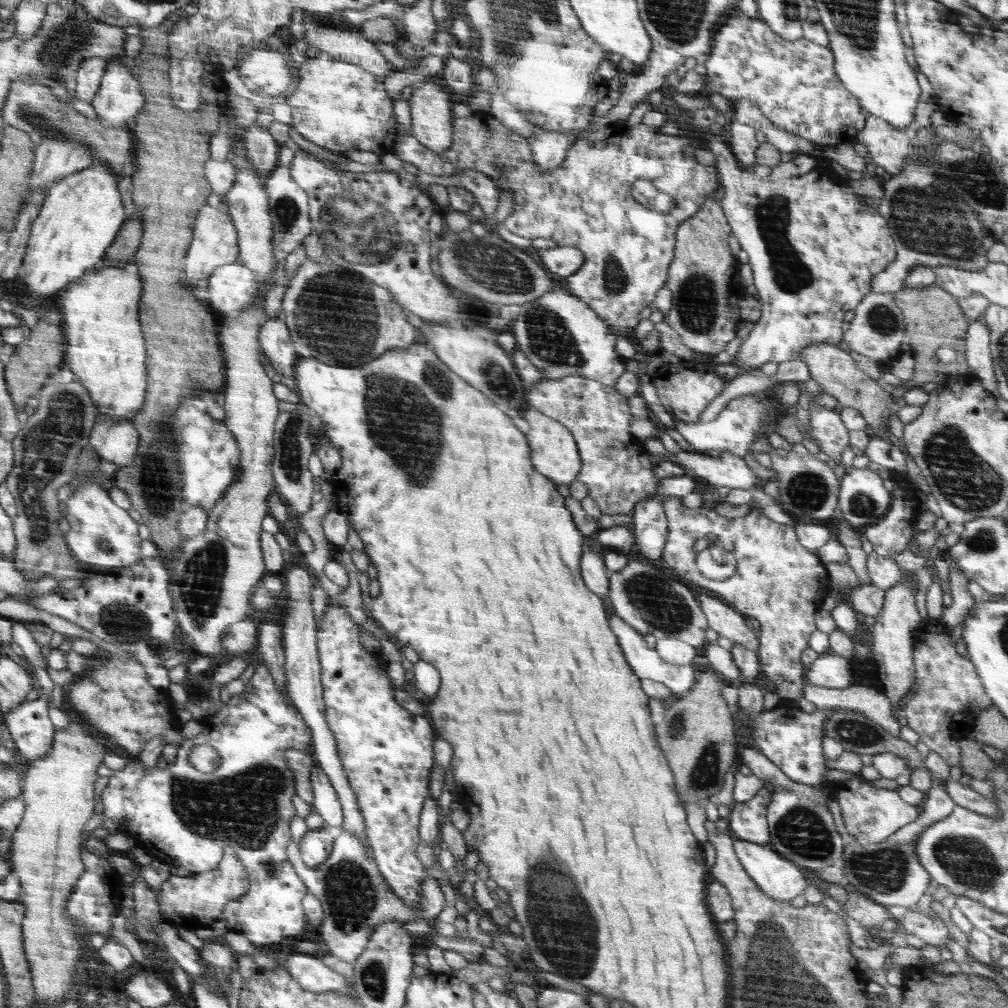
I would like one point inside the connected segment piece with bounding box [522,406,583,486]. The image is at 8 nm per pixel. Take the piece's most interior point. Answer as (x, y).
(554, 452)

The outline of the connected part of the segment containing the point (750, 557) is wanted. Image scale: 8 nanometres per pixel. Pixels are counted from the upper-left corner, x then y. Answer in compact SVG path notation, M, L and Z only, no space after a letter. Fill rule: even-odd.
M669 496L662 502L670 535L662 554L665 568L681 577L686 584L694 584L718 594L730 608L760 622L763 638L756 650L757 657L761 671L774 682L782 702L800 700L804 696L817 708L860 711L880 724L891 736L900 737L902 720L894 717L891 702L880 690L864 683L852 684L844 689L826 688L810 682L806 685L802 652L809 647L810 634L818 628L814 626L815 614L830 590L827 567L819 555L802 545L794 536L792 526L782 524L780 528L780 524L768 520L758 506L750 505L750 512L743 518L730 519L716 513L712 506L688 509L683 506L681 499ZM706 535L715 535L720 540L720 546L735 556L736 568L731 577L712 580L695 569L696 554L692 547Z

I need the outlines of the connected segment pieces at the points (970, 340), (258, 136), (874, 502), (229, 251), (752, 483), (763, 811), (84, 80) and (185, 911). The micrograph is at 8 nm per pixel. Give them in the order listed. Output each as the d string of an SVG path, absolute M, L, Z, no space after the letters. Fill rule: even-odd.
M972 320L971 328L968 329L967 336L967 363L970 373L984 383L992 394L999 397L997 386L998 381L992 370L991 350L989 349L990 330L981 320Z
M254 122L244 135L244 153L256 175L266 177L278 163L279 145L267 128Z
M869 469L848 470L840 480L837 498L832 518L843 519L852 528L878 525L891 506L880 476Z
M206 205L200 211L199 220L196 223L195 240L192 250L189 250L186 276L188 288L198 284L200 280L210 280L214 271L222 266L234 264L238 260L237 230L234 217L230 211L220 210L214 206Z
M680 450L678 453L670 451L676 460L688 470L693 471L696 477L704 478L710 485L715 487L728 487L729 489L755 490L764 482L745 464L745 460L733 456L728 452L721 452L719 458L712 458L705 452L696 453L690 450Z
M768 785L760 788L754 798L744 803L734 804L728 816L730 833L736 838L767 845L770 840L769 826L767 824L767 806L770 804Z
M100 57L85 61L74 84L76 95L80 96L82 100L92 102L96 98L96 94L102 89L108 65L109 62Z
M228 848L218 869L189 876L171 875L162 883L157 896L166 918L178 930L212 929L214 922L225 914L228 904L246 894L250 886L251 879L247 867L236 854L236 850Z

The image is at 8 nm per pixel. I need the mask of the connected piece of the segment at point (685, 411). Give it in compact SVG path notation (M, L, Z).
M701 362L664 363L657 369L654 382L660 404L664 410L671 414L673 420L678 422L698 422L700 414L706 410L706 407L714 398L716 398L727 385L716 371L706 370Z

